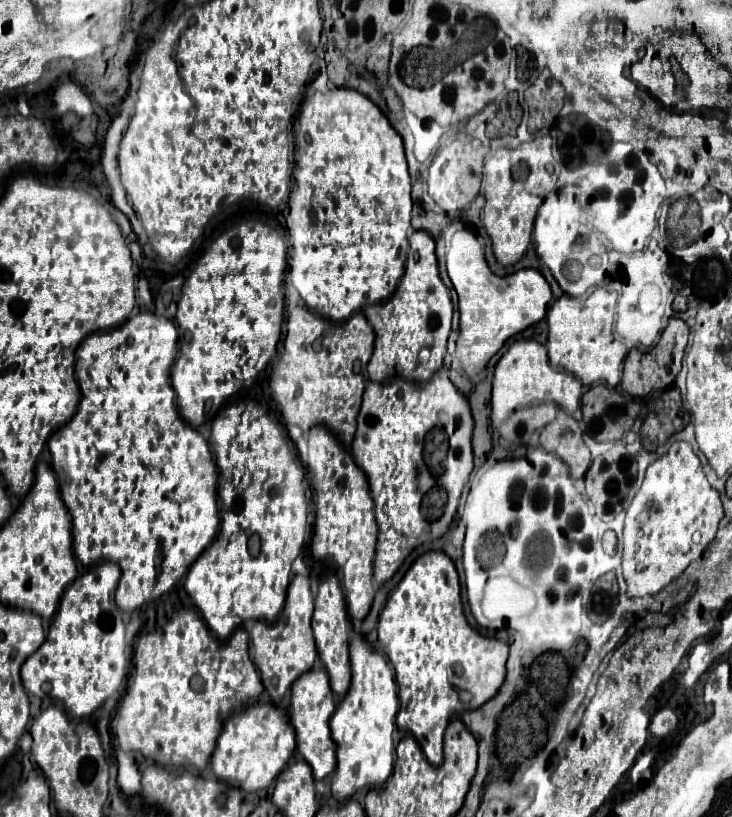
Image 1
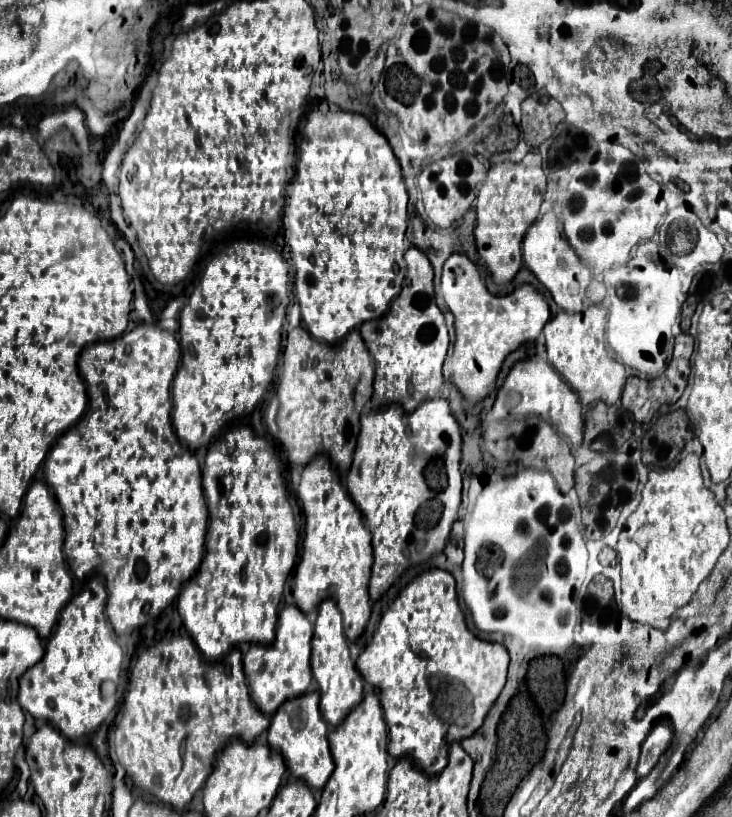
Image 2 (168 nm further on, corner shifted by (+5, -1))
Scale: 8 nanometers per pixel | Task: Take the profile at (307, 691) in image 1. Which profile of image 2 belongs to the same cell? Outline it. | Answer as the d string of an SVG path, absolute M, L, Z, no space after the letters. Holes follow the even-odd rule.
M310 691L300 697L284 701L278 711L272 717L270 729L268 729L268 745L282 753L290 773L298 779L302 779L312 789L322 789L328 777L334 771L332 753L328 747L328 729L326 721L320 713L320 701L318 693Z

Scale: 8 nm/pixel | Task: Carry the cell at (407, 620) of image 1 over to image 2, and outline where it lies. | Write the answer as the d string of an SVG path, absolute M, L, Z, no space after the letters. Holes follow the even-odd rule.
M428 569L424 573L420 573L414 581L410 581L400 593L398 597L388 605L386 613L382 615L380 619L380 625L376 629L376 633L372 635L370 643L366 645L366 649L362 651L362 655L358 657L356 661L356 667L360 669L360 673L366 677L368 683L372 683L378 691L380 691L380 701L382 701L382 709L384 709L384 719L386 719L386 725L388 725L388 735L390 735L390 743L388 743L388 751L394 755L394 757L410 757L414 759L412 763L422 769L424 773L430 773L430 775L436 775L440 773L446 763L448 763L448 749L454 741L460 741L464 737L470 737L484 721L488 709L492 707L492 703L496 701L496 697L500 695L504 683L506 683L506 673L508 673L508 663L510 663L510 657L508 657L508 651L504 645L500 643L490 643L490 641L480 641L478 637L474 637L466 623L464 623L464 615L460 611L460 605L458 605L458 599L456 599L456 581L448 571L444 569Z

